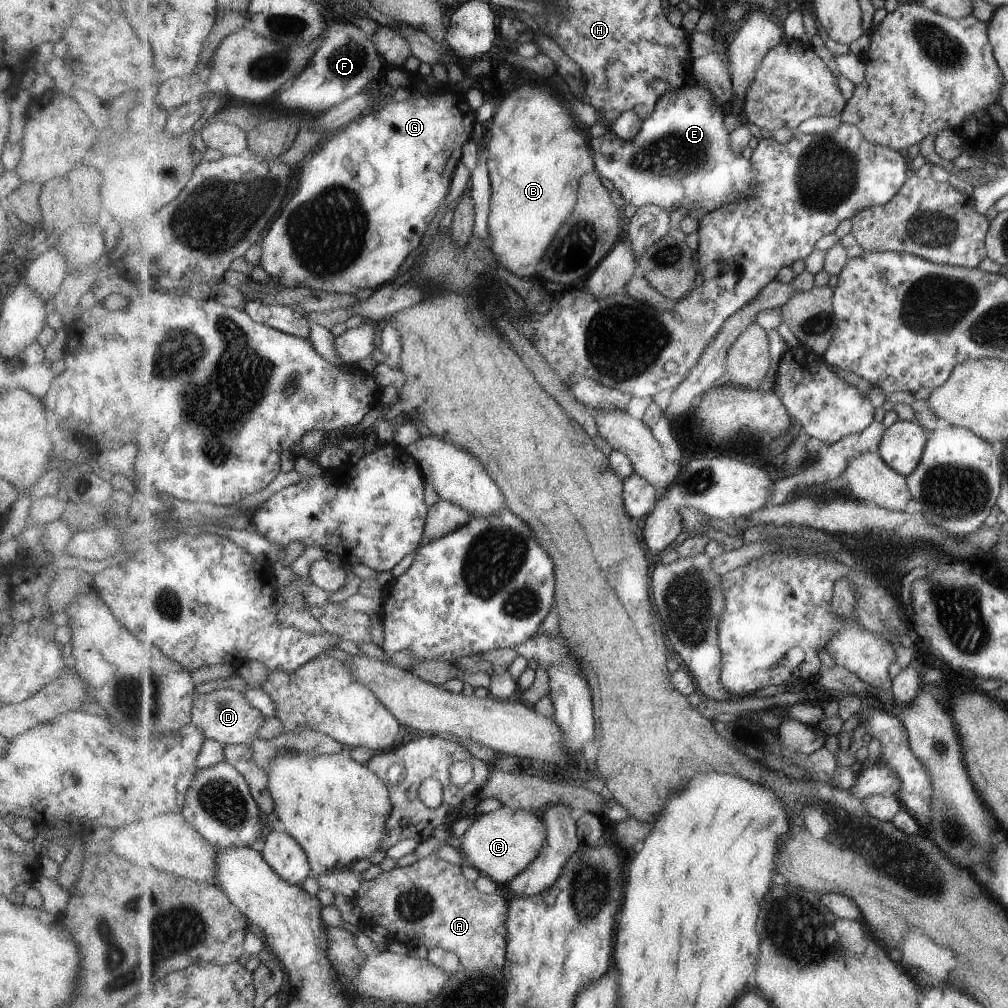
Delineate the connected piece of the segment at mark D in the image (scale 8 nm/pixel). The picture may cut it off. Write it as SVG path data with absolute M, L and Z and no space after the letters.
M224 688L196 696L192 709L192 722L205 734L207 739L213 739L221 744L247 745L259 739L262 726L266 724L266 715L254 707L248 699L250 692Z

